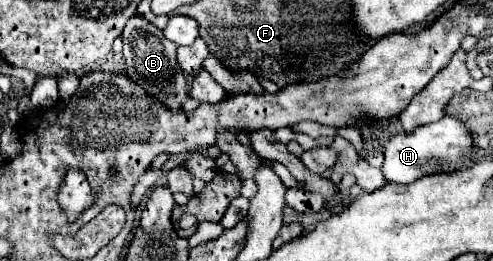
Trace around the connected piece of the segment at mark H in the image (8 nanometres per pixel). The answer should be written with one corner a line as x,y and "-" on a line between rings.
449,115
443,119
429,123
425,127
417,127
411,133
395,133
385,141
385,163
383,175
389,183
413,183
423,175
439,173
439,171
455,171
469,161
469,153
475,151
473,139
467,127

